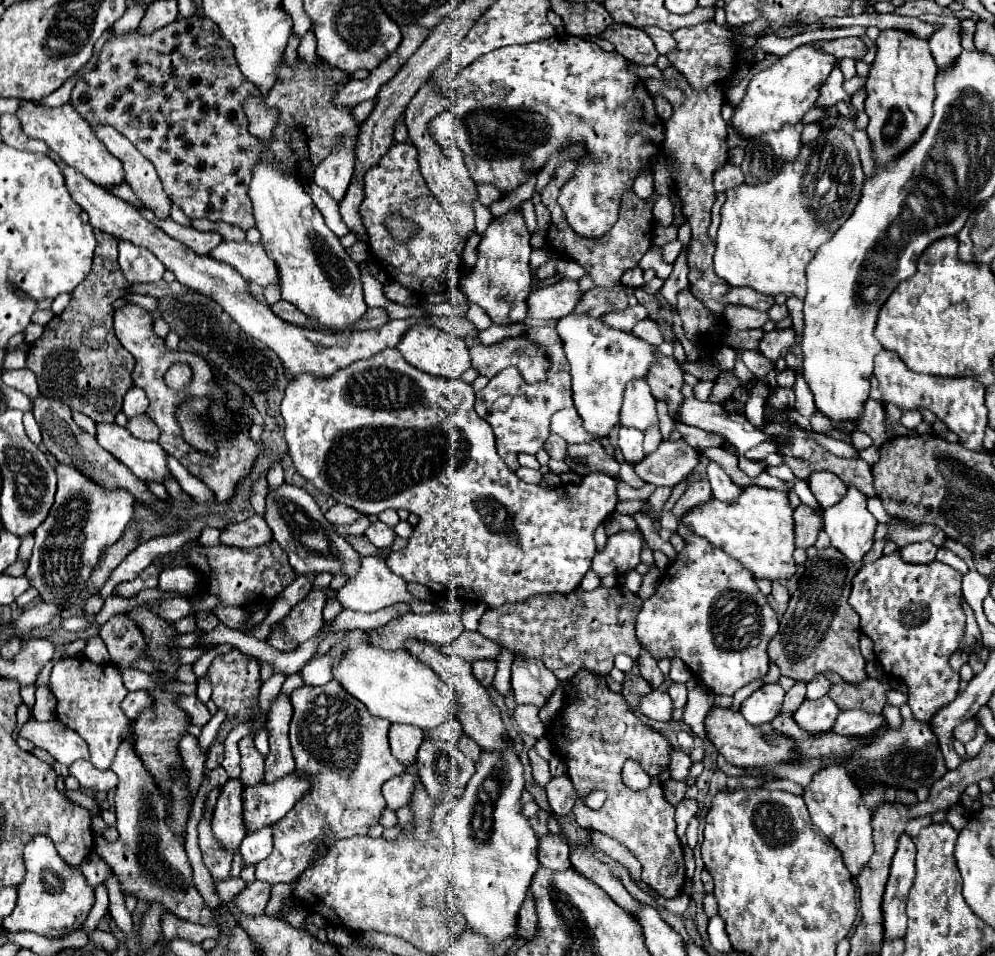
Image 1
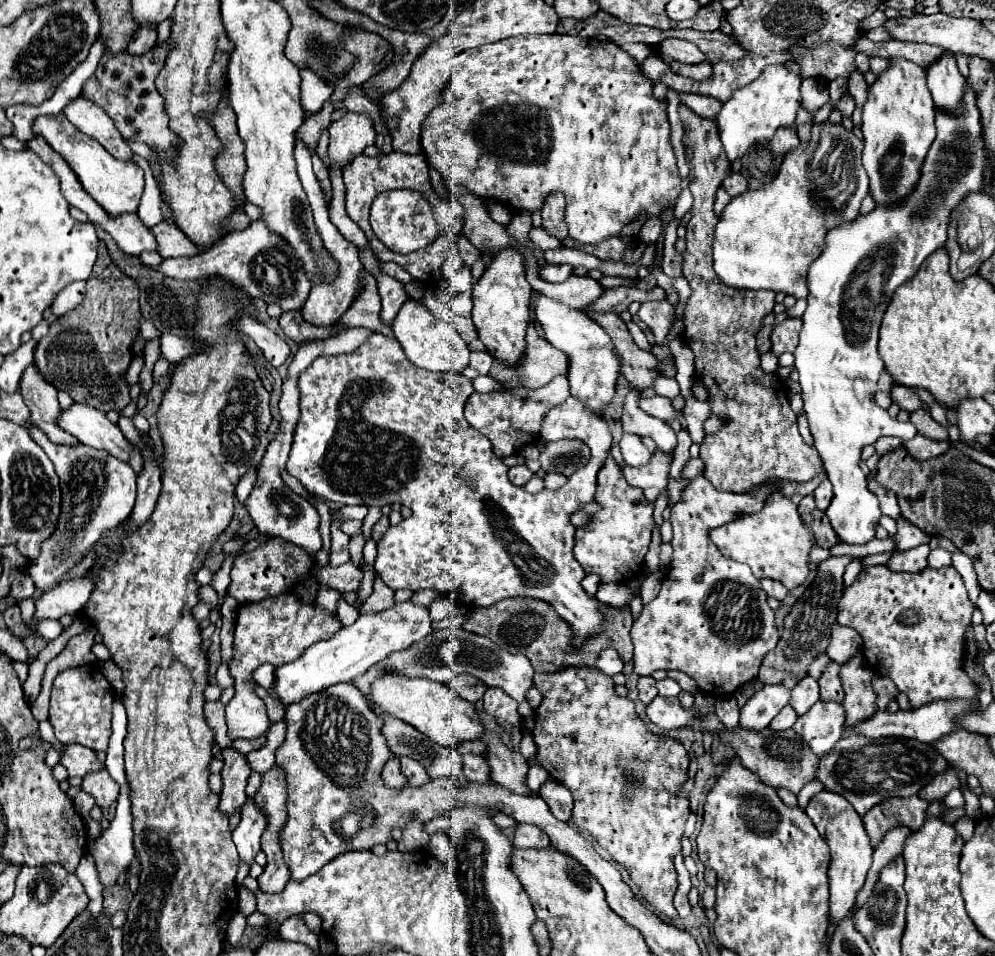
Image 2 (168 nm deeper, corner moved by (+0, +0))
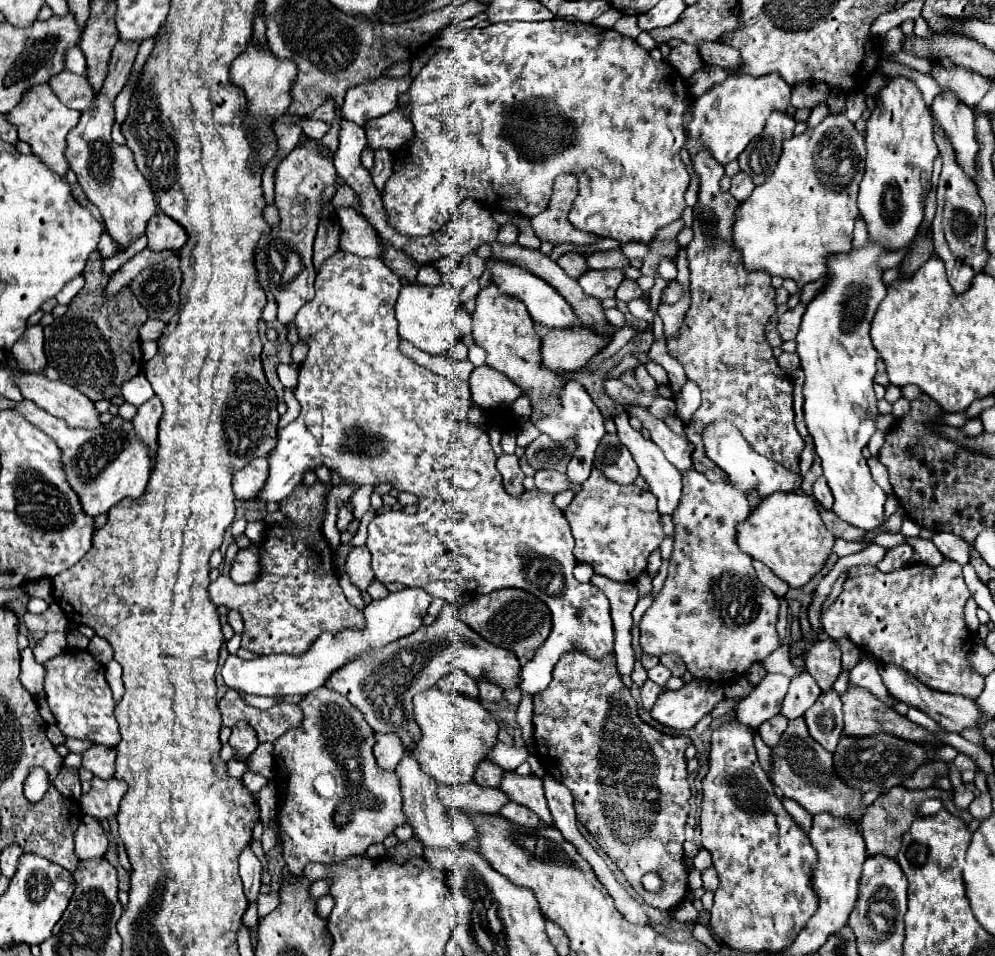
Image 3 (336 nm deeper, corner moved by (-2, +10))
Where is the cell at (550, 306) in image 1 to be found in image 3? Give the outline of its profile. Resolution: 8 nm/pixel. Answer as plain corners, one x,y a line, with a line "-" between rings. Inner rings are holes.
587,270
579,276
579,284
585,294
605,300
615,296
615,290
623,278
621,270

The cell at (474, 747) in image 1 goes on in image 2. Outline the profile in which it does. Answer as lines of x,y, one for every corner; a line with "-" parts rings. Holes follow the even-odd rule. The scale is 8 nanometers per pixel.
463,754
461,758
463,758
463,776
469,782
477,782
477,784
489,782
489,766
487,766
487,760
483,756

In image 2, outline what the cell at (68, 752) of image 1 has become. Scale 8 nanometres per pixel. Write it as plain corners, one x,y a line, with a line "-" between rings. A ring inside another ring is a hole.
81,744
65,746
65,752
61,754
61,764
67,768
69,776
81,776
81,778
91,772
99,772
103,768
95,752
91,752

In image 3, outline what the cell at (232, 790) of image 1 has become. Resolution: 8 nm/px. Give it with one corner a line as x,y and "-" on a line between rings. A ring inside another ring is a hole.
237,722
237,724
233,726
229,744
231,744
233,750
235,750
235,760
247,760
247,758
255,752
259,740
257,740
253,728
249,728
249,724

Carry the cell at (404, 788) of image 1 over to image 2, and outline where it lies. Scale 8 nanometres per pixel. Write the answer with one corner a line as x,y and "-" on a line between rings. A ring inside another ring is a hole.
391,756
387,760
387,766
383,766
383,772
381,772
381,778
383,778
383,784
389,786
389,788
405,788
407,786
407,780
403,778
401,770
399,770
399,760
395,756

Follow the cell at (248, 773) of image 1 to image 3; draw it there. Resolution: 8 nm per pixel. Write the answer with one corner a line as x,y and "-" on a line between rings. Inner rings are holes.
317,482
315,486
301,486
289,500
281,502
281,512
295,522
295,528
283,528
279,524
267,528
263,548
261,548
261,576
245,586
237,586
229,576
219,576
219,580
209,584
211,602
217,606
227,606
229,610
237,610
241,614
245,630
241,633
241,648
251,650
259,656
263,654
301,654
309,644
319,636
323,630
341,630
341,628
357,628
363,624
363,612
351,606
337,584
333,562
331,562
331,548
327,546
321,534
321,522
325,518
323,506
325,486

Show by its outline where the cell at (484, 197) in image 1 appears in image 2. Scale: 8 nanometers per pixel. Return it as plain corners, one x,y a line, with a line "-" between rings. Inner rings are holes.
489,202
489,216
497,224
503,224
503,226
507,226
511,222
511,212
505,206
501,206
499,202

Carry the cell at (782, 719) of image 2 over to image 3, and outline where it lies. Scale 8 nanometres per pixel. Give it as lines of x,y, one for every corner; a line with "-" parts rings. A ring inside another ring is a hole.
777,714
759,726
759,734
767,746
773,746
773,744
777,744
777,740
785,732
785,728
787,728
787,718
783,714

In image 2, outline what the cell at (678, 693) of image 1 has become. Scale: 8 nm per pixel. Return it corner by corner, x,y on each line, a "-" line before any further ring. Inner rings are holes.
663,678
657,682
657,690
659,690
659,696
677,696
681,692
681,686
671,678

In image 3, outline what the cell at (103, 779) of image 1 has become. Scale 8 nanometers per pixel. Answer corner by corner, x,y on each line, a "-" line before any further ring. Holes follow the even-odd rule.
93,778
91,790
81,796
81,808
85,814
89,814
93,818
99,818
99,820
109,818
109,816
117,814
119,802
125,792
127,792
127,784
123,780

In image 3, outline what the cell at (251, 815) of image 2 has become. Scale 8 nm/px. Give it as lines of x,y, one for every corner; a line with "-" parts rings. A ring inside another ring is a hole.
245,846
241,856
239,856
239,876
243,880
245,886
245,896
249,902
257,900
259,894
259,886
261,886
261,862
259,858
253,854
251,846

